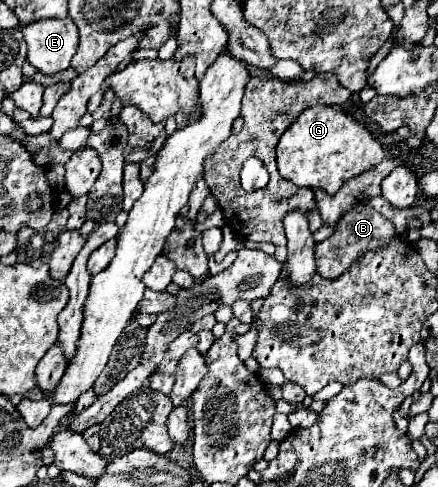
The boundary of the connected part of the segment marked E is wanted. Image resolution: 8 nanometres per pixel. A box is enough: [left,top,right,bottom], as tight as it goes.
[21,18,79,74]

